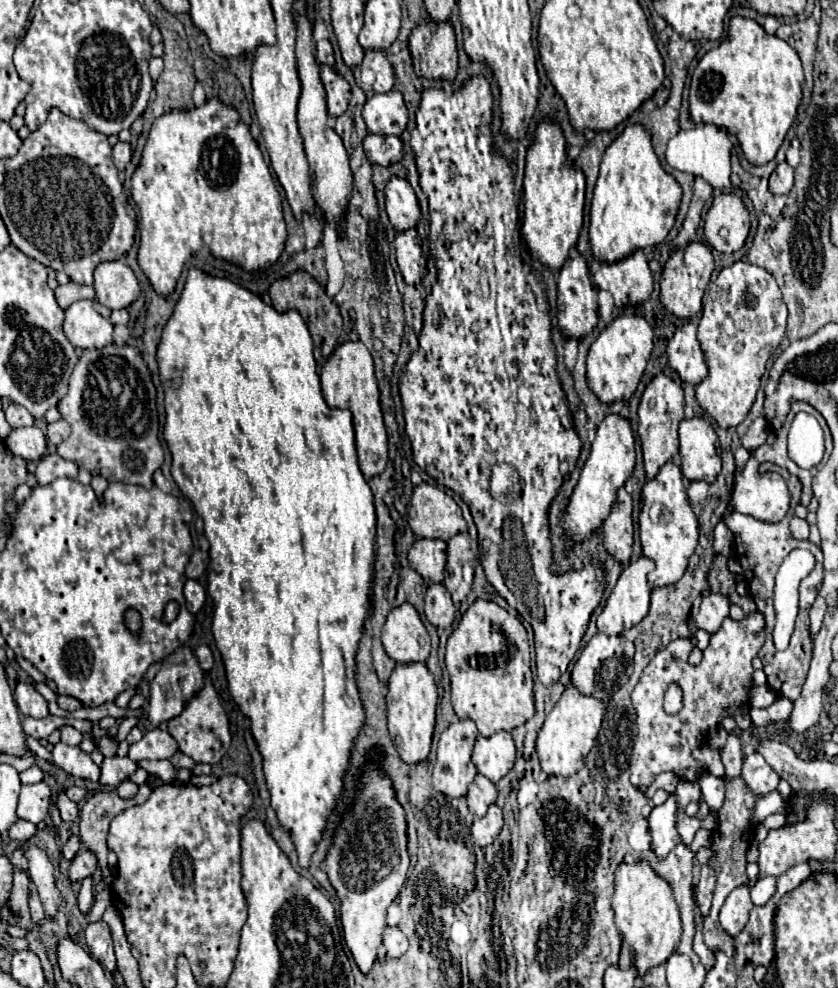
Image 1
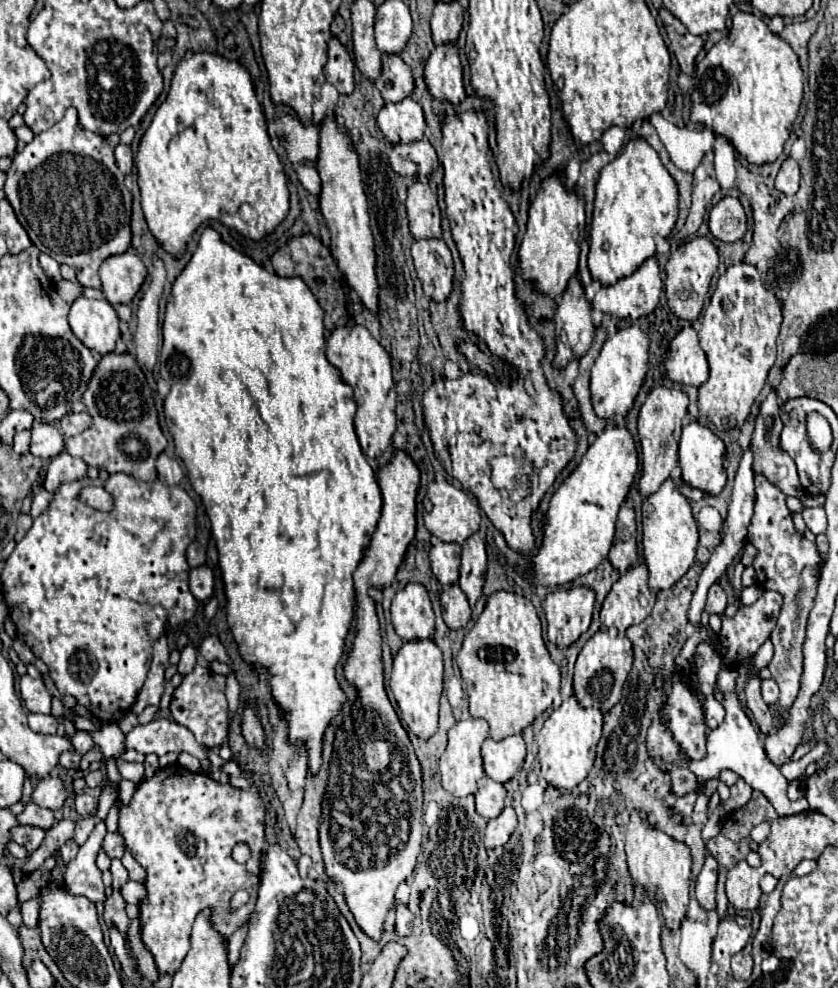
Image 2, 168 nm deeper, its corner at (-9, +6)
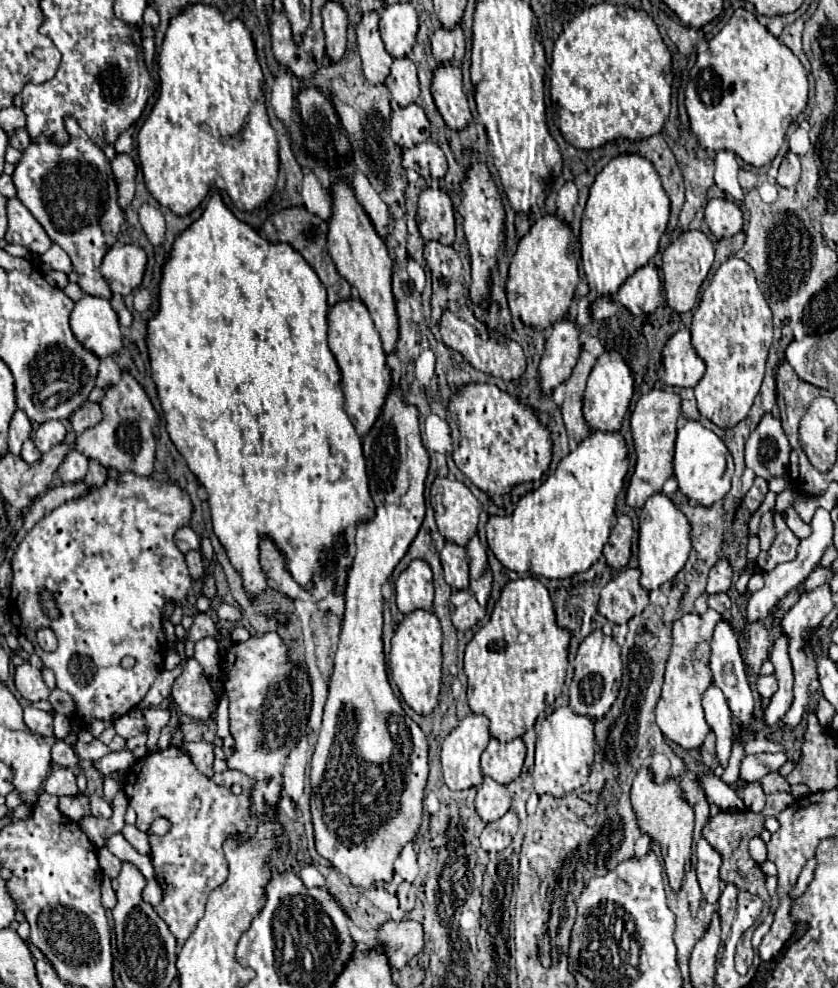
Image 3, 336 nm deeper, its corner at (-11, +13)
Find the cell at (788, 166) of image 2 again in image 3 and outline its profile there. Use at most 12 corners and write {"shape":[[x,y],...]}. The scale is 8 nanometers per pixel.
{"shape":[[787,153],[781,161],[777,183],[795,187],[801,177],[799,157]]}

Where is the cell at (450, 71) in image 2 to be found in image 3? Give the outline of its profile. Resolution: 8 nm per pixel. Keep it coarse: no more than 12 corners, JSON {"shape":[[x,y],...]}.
{"shape":[[439,63],[431,93],[449,127],[461,129],[471,111],[461,69]]}

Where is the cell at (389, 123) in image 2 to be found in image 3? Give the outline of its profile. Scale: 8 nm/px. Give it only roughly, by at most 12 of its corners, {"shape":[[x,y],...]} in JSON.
{"shape":[[391,105],[391,139],[413,147],[429,139],[421,105]]}

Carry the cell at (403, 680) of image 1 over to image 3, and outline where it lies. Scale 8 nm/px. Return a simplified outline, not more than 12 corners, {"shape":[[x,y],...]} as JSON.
{"shape":[[413,611],[395,629],[389,669],[405,703],[439,703],[439,619]]}

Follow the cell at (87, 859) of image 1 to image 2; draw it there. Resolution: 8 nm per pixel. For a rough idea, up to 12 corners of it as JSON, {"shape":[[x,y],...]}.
{"shape":[[121,834],[105,836],[105,852],[111,858],[125,854]]}

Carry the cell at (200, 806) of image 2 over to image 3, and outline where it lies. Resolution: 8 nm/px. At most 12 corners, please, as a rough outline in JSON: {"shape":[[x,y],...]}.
{"shape":[[169,747],[137,759],[123,791],[149,835],[181,947],[225,883],[223,841],[257,831],[237,797]]}

